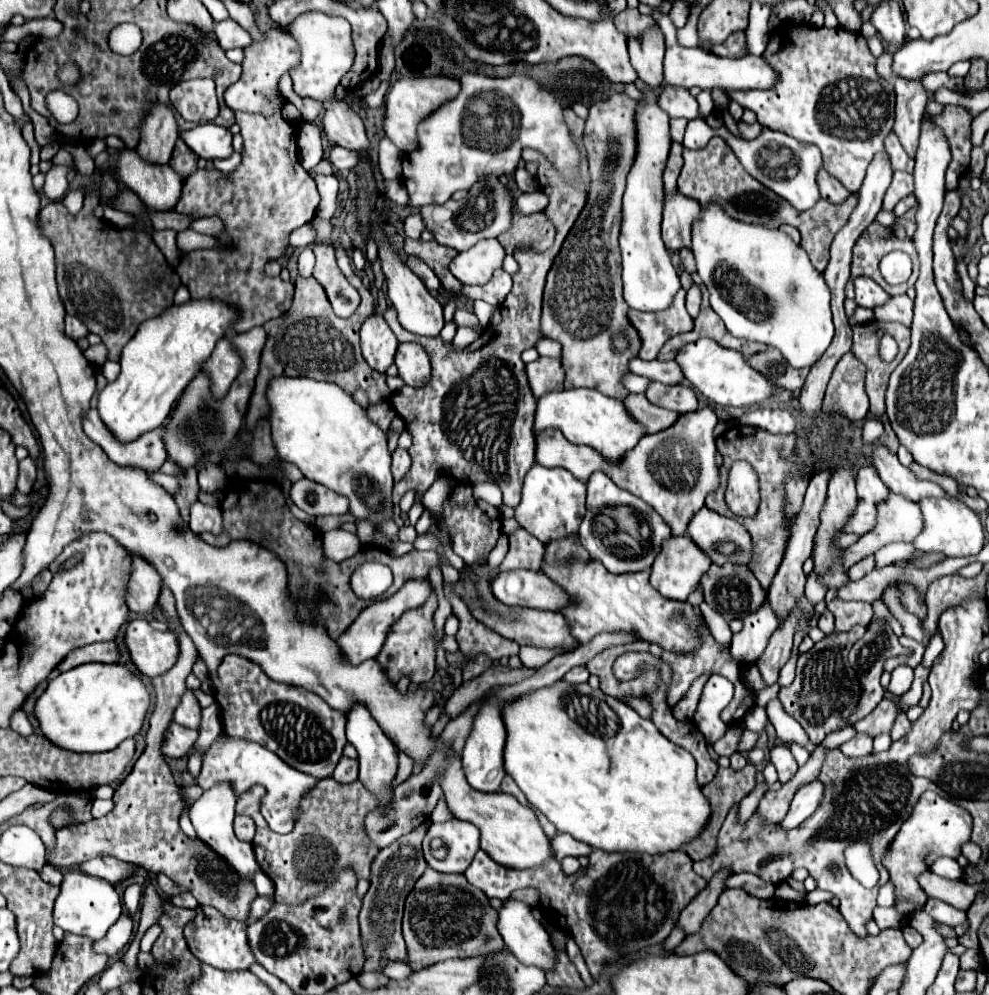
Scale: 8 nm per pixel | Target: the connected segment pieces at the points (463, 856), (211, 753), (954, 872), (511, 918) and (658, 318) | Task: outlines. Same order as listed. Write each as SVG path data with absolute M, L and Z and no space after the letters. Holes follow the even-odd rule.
M450 819L446 823L432 823L424 837L424 859L434 871L442 873L464 873L480 849L480 831L460 819ZM440 837L448 847L446 859L438 861L430 853L430 841Z
M220 735L204 755L204 765L202 765L202 771L196 779L196 783L206 791L206 789L214 787L220 781L232 783L232 789L234 789L236 797L246 793L246 789L250 789L254 785L262 785L266 789L266 793L262 797L262 805L260 805L260 811L262 811L264 819L268 821L272 831L290 833L292 827L294 827L294 821L300 813L302 797L306 793L310 793L310 789L314 789L314 785L320 779L310 777L310 775L286 765L276 753L268 751L266 747L262 747L258 743Z
M938 857L930 869L932 869L936 875L940 875L940 877L956 879L956 881L960 879L960 873L962 873L962 869L960 869L960 865L956 863L956 859L950 859L950 857Z
M504 901L498 911L498 931L518 961L542 971L554 969L556 949L546 929L532 917L530 907L520 901Z
M680 289L672 305L658 313L636 313L632 309L628 311L628 321L638 329L642 339L640 359L644 361L656 359L658 351L664 347L668 339L672 339L674 335L686 333L694 327L694 321L684 307L684 297L686 297L686 291Z

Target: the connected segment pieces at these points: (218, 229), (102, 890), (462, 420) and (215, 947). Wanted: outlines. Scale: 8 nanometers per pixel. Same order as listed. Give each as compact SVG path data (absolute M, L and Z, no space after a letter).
M218 217L196 219L196 221L190 223L190 229L196 231L196 233L204 233L204 235L218 237L218 233L222 233L222 221L218 221Z
M66 871L64 879L60 883L60 893L56 897L54 905L54 925L60 925L64 931L86 935L92 941L98 941L106 935L110 925L118 921L122 913L122 901L116 893L114 885L110 885L104 879L96 879L92 875L86 875L82 871Z
M524 149L522 157L524 161L538 161L538 183L540 189L550 197L544 213L556 227L556 241L544 253L534 253L528 249L520 249L516 253L520 271L512 277L512 291L502 303L502 325L490 327L472 343L472 347L454 351L452 343L446 345L440 337L420 337L406 331L398 323L396 311L392 307L388 307L384 313L384 319L398 341L420 343L426 349L432 365L432 377L428 385L420 389L402 387L388 399L396 415L406 423L406 431L412 435L412 447L408 449L412 467L406 477L394 485L394 505L400 503L406 491L416 491L416 495L422 495L436 481L440 469L444 475L450 475L452 479L466 485L476 485L482 481L496 483L504 495L502 503L516 507L520 503L524 475L534 465L536 399L528 387L524 361L520 355L524 349L536 347L536 343L544 337L540 331L540 311L546 273L586 203L584 185L588 183L588 167L586 161L582 161L580 175L572 187L556 175L556 169L550 167L542 153Z
M198 907L198 913L200 913L200 909L202 909L202 921L196 919L191 921L183 931L190 951L202 963L212 965L222 971L246 971L250 965L254 965L256 959L250 953L250 945L248 945L248 937L246 937L248 923L226 919L214 907Z

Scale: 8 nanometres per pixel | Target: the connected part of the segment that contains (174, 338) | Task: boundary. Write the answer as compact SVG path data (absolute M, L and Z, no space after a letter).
M190 299L182 305L172 305L166 313L138 327L136 335L122 349L122 371L118 379L108 383L98 397L98 413L118 441L134 441L164 423L178 395L212 355L218 339L232 331L230 321L234 321L230 305L222 305L222 301Z

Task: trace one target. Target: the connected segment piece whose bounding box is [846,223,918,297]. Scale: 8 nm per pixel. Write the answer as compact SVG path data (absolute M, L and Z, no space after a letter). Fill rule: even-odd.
M872 223L862 235L860 239L856 241L854 245L854 251L852 251L852 265L850 265L850 281L846 283L846 297L852 297L854 295L854 285L852 281L860 275L866 275L870 279L874 279L886 293L890 295L904 295L908 287L914 285L914 281L918 279L918 253L914 249L914 243L910 239L896 239L892 235L890 229L882 229L880 225ZM890 251L906 251L912 261L914 261L914 275L902 283L902 285L888 285L882 275L880 275L880 269L878 269L878 263L880 259L890 253Z

